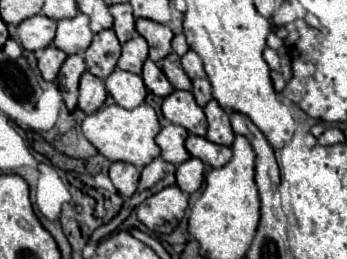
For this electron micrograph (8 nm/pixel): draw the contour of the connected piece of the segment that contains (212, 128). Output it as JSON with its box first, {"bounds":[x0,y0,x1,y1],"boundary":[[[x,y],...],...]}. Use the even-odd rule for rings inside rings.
{"bounds":[204,100,234,146],"boundary":[[[210,100],[204,108],[204,114],[208,118],[208,134],[206,138],[214,144],[222,144],[222,146],[232,146],[234,142],[234,132],[230,126],[230,116],[226,110],[222,110],[218,106],[216,100]]]}

